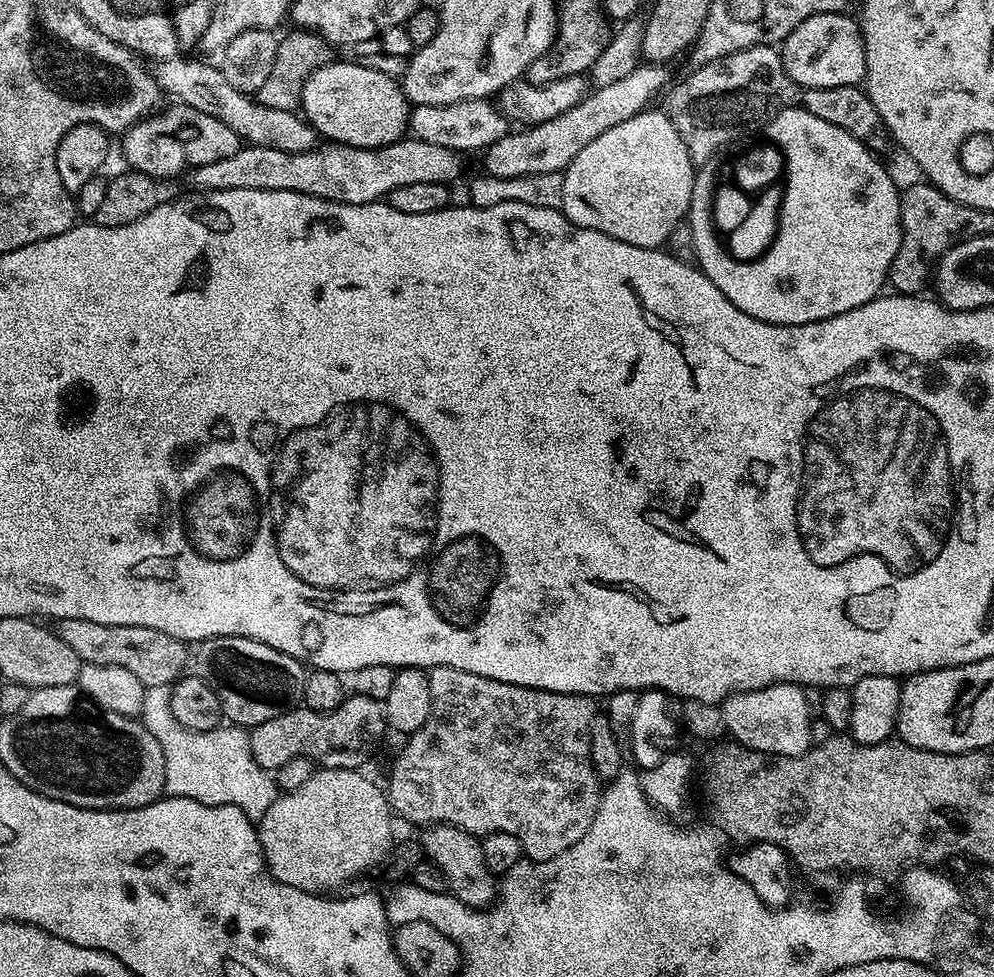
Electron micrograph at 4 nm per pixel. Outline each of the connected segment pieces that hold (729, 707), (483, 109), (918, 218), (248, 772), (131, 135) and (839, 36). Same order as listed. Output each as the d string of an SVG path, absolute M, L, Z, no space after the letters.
M771 684L758 690L739 692L723 701L722 707L728 736L744 748L752 748L755 752L769 752L772 756L800 756L813 747L810 726L814 717L808 709L804 688L799 684Z
M491 99L463 100L442 106L415 105L410 112L410 132L422 142L431 142L433 146L446 146L455 152L467 154L477 148L489 148L498 138L508 135L509 121Z
M921 182L906 187L900 194L900 245L898 254L894 254L894 262L890 262L888 267L887 283L893 284L897 293L906 296L915 296L925 291L924 287L929 287L930 277L934 272L934 265L940 257L952 247L957 241L969 239L973 235L972 216L973 209L957 202L953 197L941 192L932 184Z
M154 686L147 689L144 694L144 706L140 711L142 723L154 738L158 738L158 746L162 746L166 758L166 778L164 779L164 791L169 796L181 796L182 798L194 798L203 804L210 806L238 806L253 820L259 820L270 810L278 795L275 779L270 775L269 769L258 766L254 762L254 754L250 750L250 735L239 726L221 726L214 730L186 730L178 718L170 710L169 686Z
M179 102L169 105L165 112L160 110L149 114L123 133L124 156L128 159L129 169L163 178L176 176L179 172L187 173L198 166L206 166L206 162L218 162L230 158L230 154L238 154L242 141L230 126L226 126L226 122L218 122L218 118L210 118L210 114L202 114L202 110L194 110Z
M843 12L830 14L814 14L814 18L806 18L802 26L798 26L779 45L778 51L784 63L784 75L789 81L800 84L801 89L821 88L822 86L850 86L859 85L866 74L866 50L864 39L860 33L859 23L851 20L851 15Z

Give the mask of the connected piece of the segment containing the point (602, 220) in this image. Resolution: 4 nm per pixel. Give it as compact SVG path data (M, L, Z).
M652 111L636 112L634 118L626 118L626 122L618 122L618 126L610 126L610 130L606 130L606 134L598 134L598 138L594 138L594 142L590 142L590 146L582 146L582 150L578 150L576 157L570 161L563 171L562 202L564 206L562 211L570 222L574 222L583 228L598 230L618 242L626 242L630 246L659 249L661 246L667 245L668 235L672 233L674 226L678 226L678 222L687 217L688 207L692 204L692 191L694 190L697 169L686 150L686 142L682 142L682 134L678 134L678 130L671 118L668 117L667 111Z

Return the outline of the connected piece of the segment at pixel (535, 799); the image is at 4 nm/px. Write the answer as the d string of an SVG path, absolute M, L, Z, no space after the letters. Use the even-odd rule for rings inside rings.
M437 666L428 672L430 682L430 698L432 709L430 718L418 731L407 737L408 745L404 753L392 764L392 777L386 783L388 803L395 815L419 826L435 826L450 824L469 832L471 836L483 838L490 834L514 834L524 847L524 855L530 860L549 860L577 844L590 830L596 817L602 795L602 781L597 776L590 758L590 730L594 709L593 701L587 696L576 696L572 692L547 692L541 688L523 688L517 684L498 682L494 678L486 678L478 674L470 674L466 670L454 670L450 666Z

